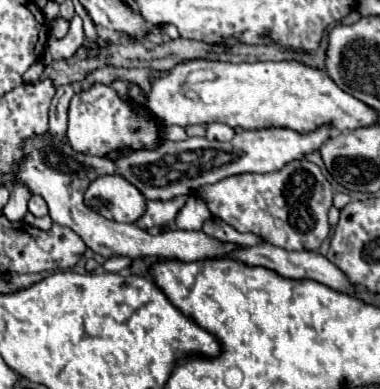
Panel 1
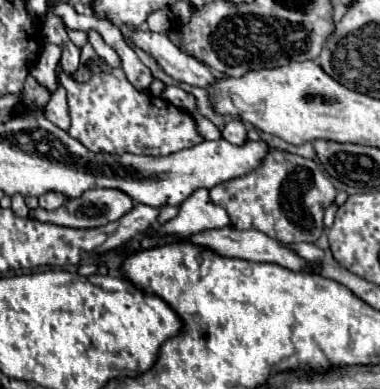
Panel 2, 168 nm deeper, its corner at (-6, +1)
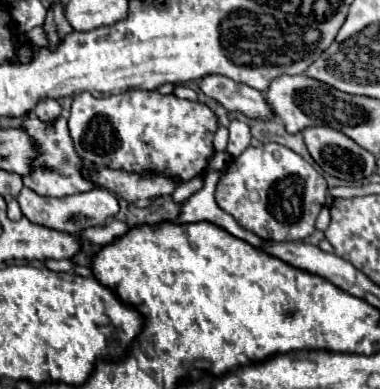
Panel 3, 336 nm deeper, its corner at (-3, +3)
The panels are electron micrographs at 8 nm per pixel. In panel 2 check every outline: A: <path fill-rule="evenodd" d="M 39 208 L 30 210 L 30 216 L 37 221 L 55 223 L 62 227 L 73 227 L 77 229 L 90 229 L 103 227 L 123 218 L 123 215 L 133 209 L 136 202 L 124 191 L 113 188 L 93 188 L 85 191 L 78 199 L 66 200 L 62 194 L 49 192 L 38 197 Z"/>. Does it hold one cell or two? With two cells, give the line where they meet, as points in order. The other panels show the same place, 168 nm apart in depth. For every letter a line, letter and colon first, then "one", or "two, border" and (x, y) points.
A: two, border (65, 199), (54, 210), (39, 208)

